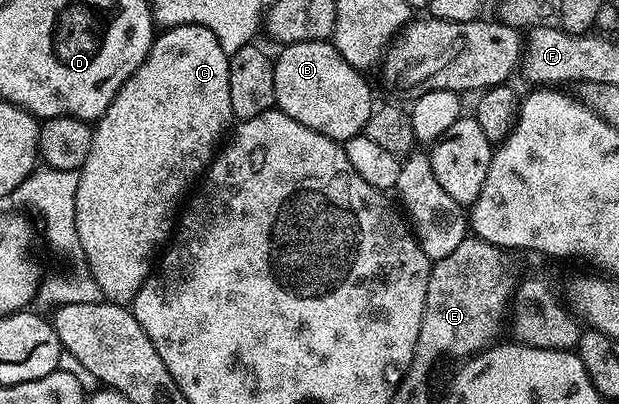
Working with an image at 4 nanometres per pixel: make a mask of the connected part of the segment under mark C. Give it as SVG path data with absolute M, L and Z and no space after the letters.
M181 24L159 31L144 62L120 86L108 110L93 125L92 150L78 172L75 224L82 257L109 303L133 305L160 249L171 239L180 212L178 199L191 191L190 183L205 173L219 151L234 120L232 98L228 98L229 69L230 57L212 30L199 24Z

